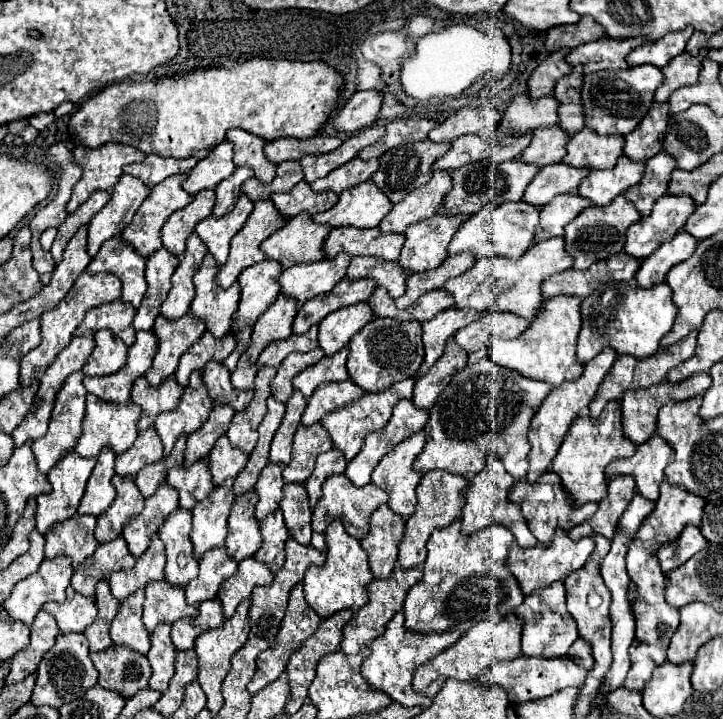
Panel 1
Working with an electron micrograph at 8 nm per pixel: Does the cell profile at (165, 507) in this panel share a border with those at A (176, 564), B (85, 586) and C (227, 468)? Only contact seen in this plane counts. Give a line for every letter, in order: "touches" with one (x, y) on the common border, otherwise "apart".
A: touches (166, 519)
B: touches (127, 548)
C: apart

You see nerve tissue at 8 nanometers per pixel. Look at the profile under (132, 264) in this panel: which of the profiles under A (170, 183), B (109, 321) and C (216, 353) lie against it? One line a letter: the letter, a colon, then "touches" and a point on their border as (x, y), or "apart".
A: touches (132, 247)
B: touches (129, 303)
C: apart

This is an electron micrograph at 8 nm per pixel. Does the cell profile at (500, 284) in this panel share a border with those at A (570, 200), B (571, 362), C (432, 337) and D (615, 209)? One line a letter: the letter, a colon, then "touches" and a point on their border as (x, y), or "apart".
A: touches (547, 238)
B: touches (538, 311)
C: touches (467, 308)
D: touches (567, 252)

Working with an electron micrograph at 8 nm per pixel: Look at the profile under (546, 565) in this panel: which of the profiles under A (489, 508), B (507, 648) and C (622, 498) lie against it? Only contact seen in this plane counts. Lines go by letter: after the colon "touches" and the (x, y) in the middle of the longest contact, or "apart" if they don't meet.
A: touches (525, 548)
B: apart
C: touches (571, 538)

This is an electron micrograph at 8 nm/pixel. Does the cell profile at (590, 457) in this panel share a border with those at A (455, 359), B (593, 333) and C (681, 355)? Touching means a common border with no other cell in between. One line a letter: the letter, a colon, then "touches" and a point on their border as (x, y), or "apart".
A: apart
B: apart
C: touches (602, 409)

